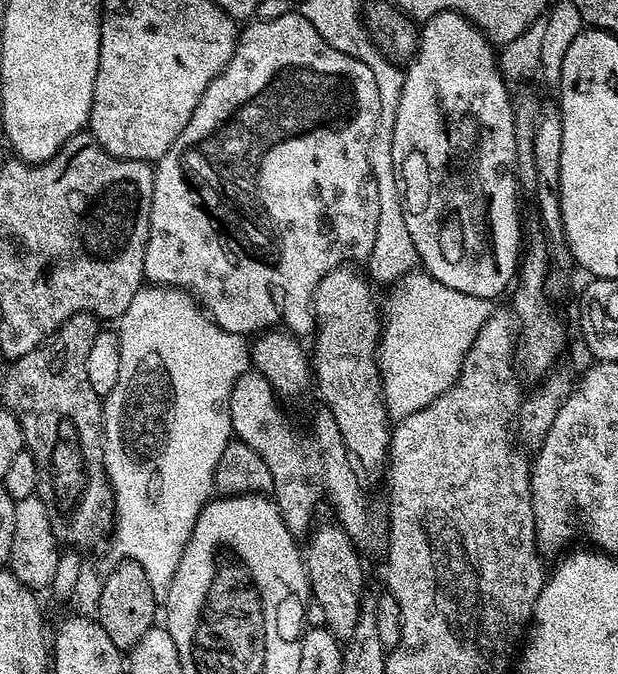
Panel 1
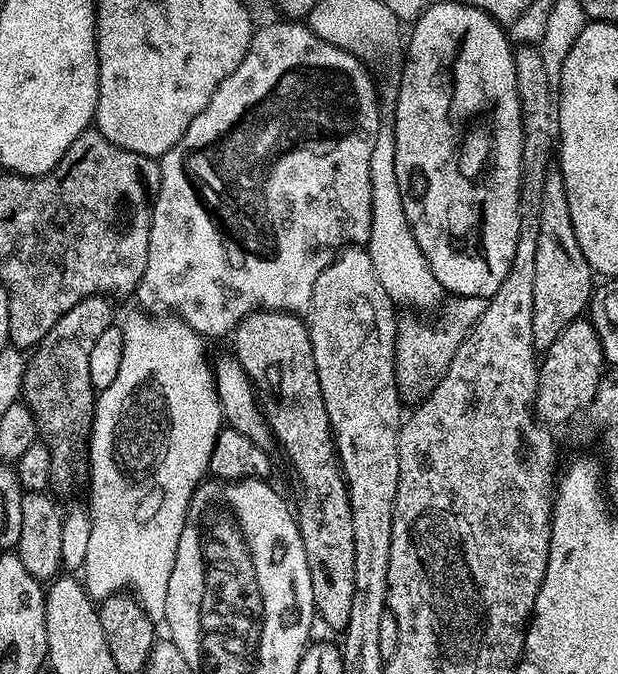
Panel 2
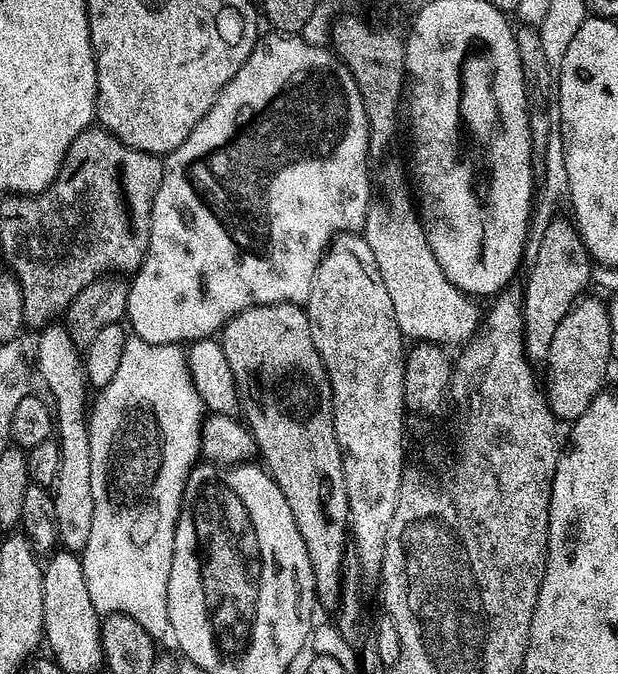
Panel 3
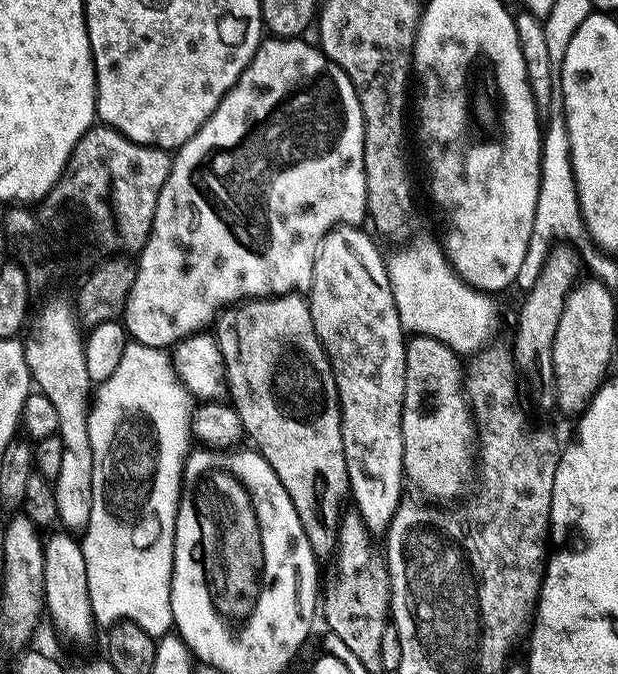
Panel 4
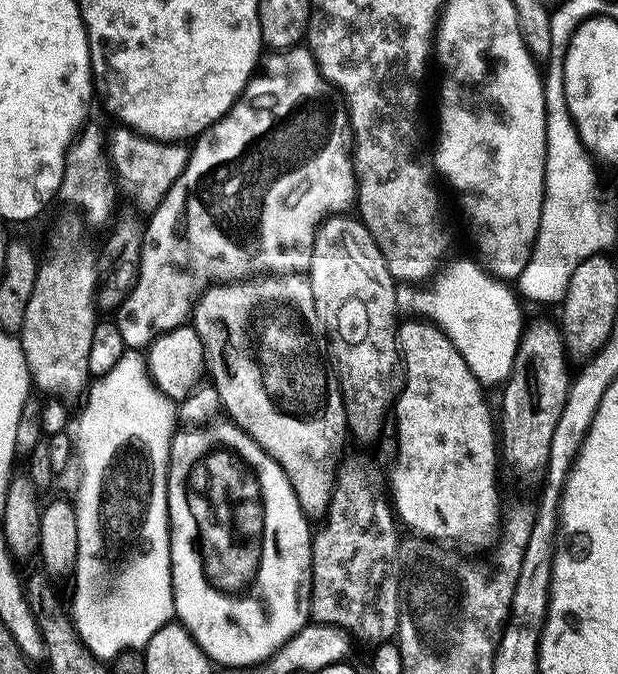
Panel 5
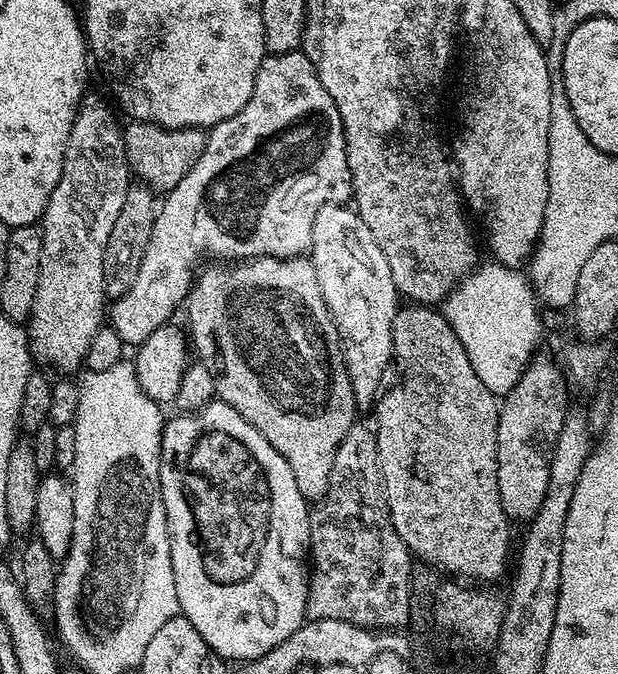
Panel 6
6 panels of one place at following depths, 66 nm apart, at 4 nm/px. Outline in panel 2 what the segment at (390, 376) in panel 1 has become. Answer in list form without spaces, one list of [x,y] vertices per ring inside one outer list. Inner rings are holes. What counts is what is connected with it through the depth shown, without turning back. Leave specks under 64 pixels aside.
[[[466,296],[463,298],[452,298],[439,309],[436,321],[433,322],[432,328],[428,324],[423,324],[420,320],[401,319],[396,326],[396,387],[400,389],[401,397],[416,396],[420,398],[433,387],[435,381],[443,376],[444,371],[450,366],[458,346],[464,344],[468,336],[468,331],[475,326],[478,318],[482,318],[484,305],[486,303],[483,296]]]

